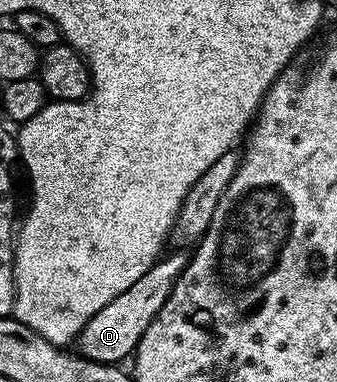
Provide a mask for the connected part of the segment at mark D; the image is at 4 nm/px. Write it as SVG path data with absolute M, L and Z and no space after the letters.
M168 252L160 256L155 264L149 267L149 271L145 271L145 275L141 275L137 283L133 283L133 287L121 291L121 295L117 295L113 303L97 311L97 315L93 315L89 323L85 323L77 338L77 349L82 356L88 357L90 361L99 361L103 365L114 365L123 363L126 357L128 360L134 354L139 340L145 335L145 331L149 331L149 323L153 323L161 307L165 307L165 299L169 299L176 279L188 263L189 257L186 252L175 252L179 253Z

